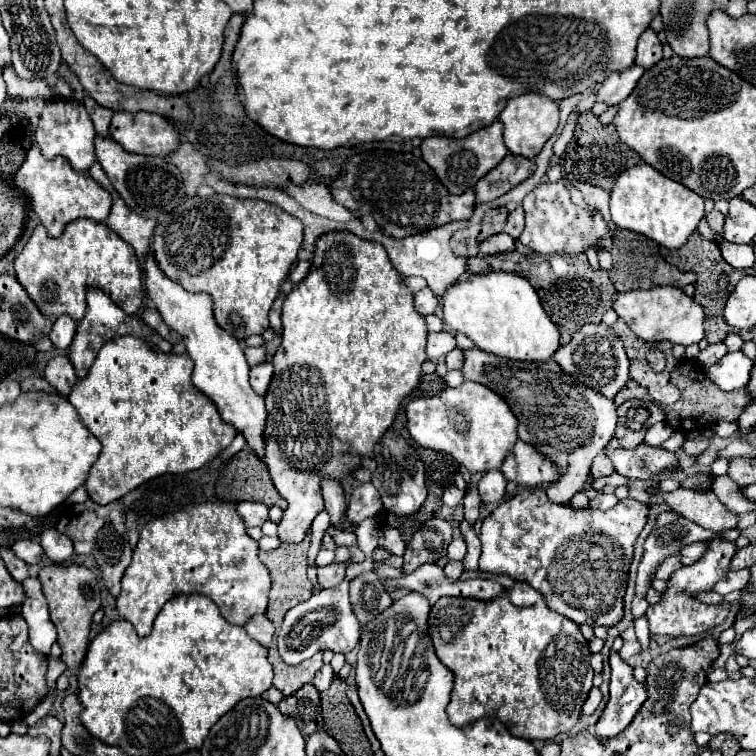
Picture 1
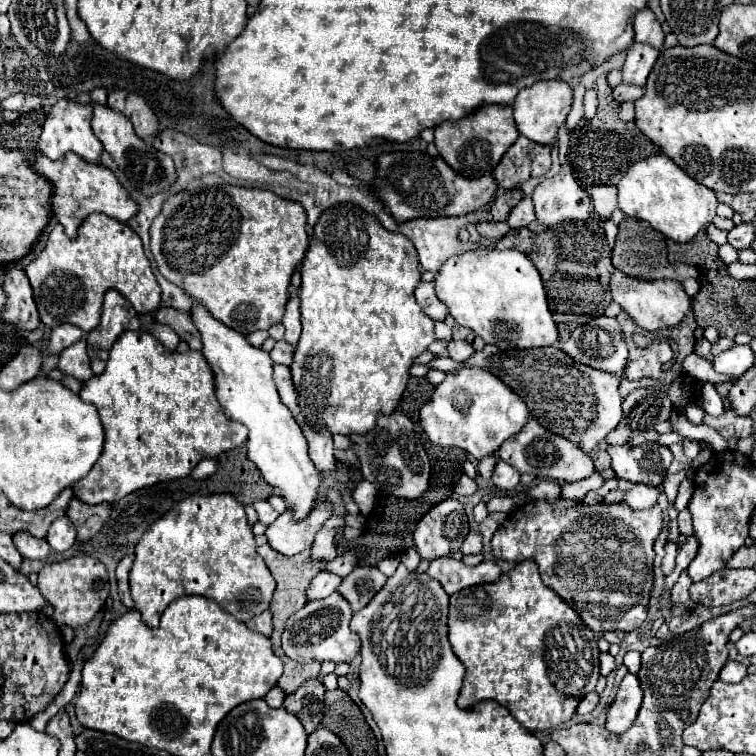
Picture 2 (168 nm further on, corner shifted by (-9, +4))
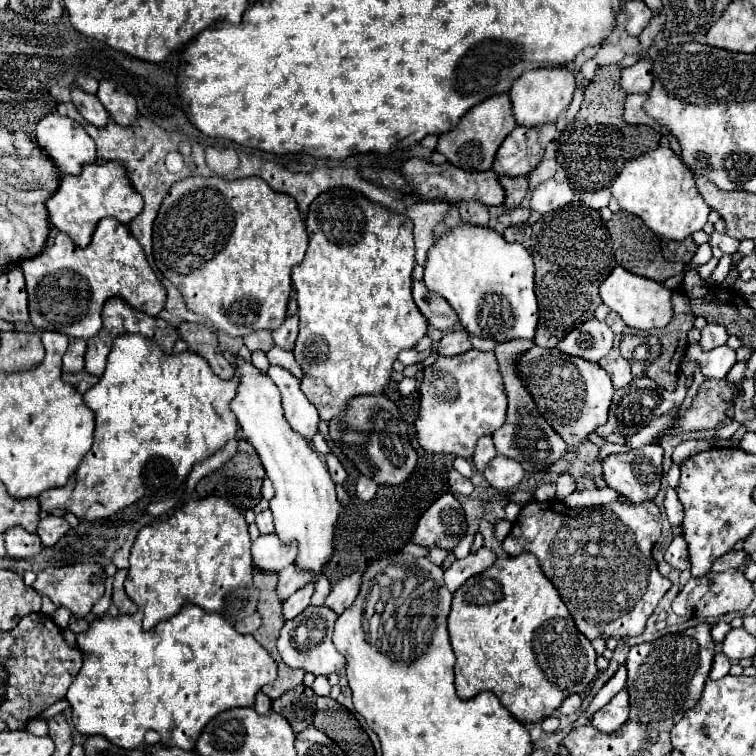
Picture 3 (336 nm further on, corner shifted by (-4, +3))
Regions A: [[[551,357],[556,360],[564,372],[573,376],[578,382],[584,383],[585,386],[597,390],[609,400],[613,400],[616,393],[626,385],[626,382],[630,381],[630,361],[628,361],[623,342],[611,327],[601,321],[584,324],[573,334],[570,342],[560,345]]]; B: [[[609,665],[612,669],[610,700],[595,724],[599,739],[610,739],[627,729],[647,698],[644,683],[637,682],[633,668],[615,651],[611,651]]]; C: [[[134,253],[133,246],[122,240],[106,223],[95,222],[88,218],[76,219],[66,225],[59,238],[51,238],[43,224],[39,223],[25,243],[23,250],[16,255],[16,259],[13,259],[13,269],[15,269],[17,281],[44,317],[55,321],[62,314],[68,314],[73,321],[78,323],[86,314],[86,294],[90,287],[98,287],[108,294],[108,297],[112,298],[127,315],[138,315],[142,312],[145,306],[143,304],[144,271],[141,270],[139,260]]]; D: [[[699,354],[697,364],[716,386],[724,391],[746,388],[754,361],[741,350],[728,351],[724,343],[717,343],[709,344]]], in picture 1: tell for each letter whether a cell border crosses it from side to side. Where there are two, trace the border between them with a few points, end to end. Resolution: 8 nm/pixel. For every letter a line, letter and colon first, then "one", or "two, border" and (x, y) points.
A: one
B: one
C: one
D: two, border (729, 351), (718, 361), (703, 367)

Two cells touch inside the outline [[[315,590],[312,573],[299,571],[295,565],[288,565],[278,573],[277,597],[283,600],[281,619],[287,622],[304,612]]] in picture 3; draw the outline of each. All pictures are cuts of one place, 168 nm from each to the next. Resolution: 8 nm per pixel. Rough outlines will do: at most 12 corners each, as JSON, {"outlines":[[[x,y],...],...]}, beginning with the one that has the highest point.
{"outlines":[[[288,565],[278,573],[277,597],[286,600],[313,582],[312,573]],[[315,582],[283,600],[281,619],[287,622],[304,612]]]}

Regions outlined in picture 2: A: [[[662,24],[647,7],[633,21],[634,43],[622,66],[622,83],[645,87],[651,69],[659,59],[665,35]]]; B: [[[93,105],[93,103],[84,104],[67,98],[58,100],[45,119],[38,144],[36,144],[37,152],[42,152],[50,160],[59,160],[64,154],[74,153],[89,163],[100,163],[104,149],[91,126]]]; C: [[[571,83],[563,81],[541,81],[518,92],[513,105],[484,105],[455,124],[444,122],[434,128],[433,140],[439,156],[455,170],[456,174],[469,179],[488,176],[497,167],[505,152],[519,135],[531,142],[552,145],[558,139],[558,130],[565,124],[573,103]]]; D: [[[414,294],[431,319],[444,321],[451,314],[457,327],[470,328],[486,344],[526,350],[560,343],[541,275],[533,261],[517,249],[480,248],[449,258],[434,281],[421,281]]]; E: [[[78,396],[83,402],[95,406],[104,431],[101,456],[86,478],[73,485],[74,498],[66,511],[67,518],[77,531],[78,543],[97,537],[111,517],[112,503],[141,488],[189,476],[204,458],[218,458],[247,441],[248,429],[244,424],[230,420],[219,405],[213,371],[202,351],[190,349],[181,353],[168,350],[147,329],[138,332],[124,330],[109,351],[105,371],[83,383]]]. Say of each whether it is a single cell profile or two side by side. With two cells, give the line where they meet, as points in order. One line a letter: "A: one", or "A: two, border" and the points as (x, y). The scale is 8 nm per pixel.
A: two, border (634, 43), (648, 44), (659, 51)
B: one
C: two, border (512, 105), (512, 118), (516, 130), (520, 134)
D: two, border (434, 280), (434, 292), (444, 303), (449, 313)
E: two, border (74, 497), (92, 504), (111, 503)

